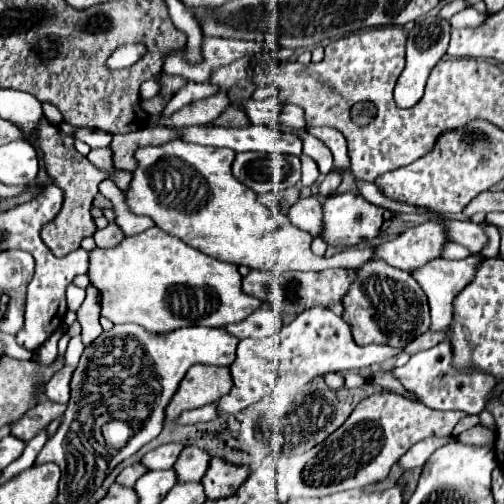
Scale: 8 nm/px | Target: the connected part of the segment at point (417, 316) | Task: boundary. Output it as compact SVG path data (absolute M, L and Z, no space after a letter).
M370 260L356 268L356 278L344 294L342 306L342 318L350 326L354 342L360 346L392 344L402 348L430 328L430 308L420 284L412 274L392 268L384 260Z

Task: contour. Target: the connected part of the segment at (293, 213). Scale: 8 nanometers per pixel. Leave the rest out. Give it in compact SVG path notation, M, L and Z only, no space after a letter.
M300 198L290 210L288 218L294 226L302 228L304 232L312 234L314 238L324 234L324 220L322 220L322 204L318 198Z

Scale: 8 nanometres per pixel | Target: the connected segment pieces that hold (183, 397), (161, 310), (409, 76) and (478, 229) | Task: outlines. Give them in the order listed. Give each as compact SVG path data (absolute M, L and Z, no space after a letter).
M202 364L192 366L172 396L166 408L166 420L176 420L184 410L194 410L218 402L232 388L230 368L208 368Z
M156 226L138 236L124 238L116 248L110 248L110 250L94 248L90 252L88 276L92 286L100 290L102 316L106 316L114 324L128 324L128 322L138 324L154 334L166 334L184 326L224 328L228 324L244 320L244 316L260 308L258 298L242 292L240 288L242 276L236 266L228 262L220 262L212 256L206 256L204 252L190 248L180 238L168 236Z
M440 16L418 20L416 26L410 30L408 46L406 46L406 68L400 74L400 78L396 82L396 90L394 90L394 100L400 108L410 108L422 98L422 92L424 92L424 86L428 80L428 72L446 54L448 42L450 42L450 22L442 20Z
M444 218L440 220L442 224L448 224L448 236L452 236L452 242L466 246L470 252L480 252L486 246L488 236L480 224L456 222L456 220L444 220Z

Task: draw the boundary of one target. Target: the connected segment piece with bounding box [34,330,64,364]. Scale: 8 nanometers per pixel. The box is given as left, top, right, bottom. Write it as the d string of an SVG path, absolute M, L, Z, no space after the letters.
M56 330L56 332L38 348L34 360L38 360L40 364L50 364L52 360L56 360L56 356L58 356L58 340L60 340L62 334L64 334L64 330Z

